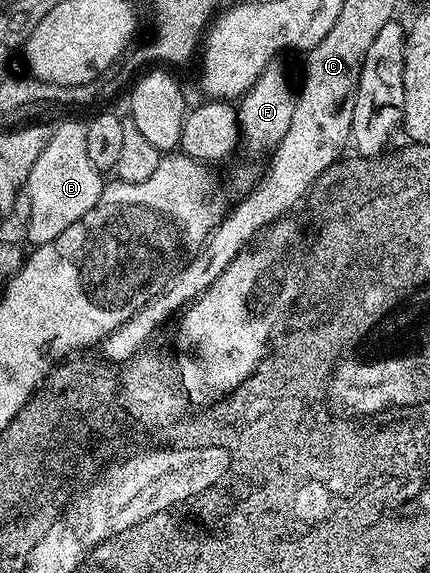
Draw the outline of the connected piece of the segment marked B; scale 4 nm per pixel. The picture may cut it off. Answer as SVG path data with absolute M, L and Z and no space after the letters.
M83 120L64 121L60 126L57 124L50 135L50 143L46 143L34 167L30 167L26 186L30 199L26 232L33 246L45 245L58 239L58 235L62 235L70 223L78 223L82 215L86 215L86 211L98 203L98 195L104 190L106 181L100 178L103 177L101 170L90 163L90 154L86 151L87 130Z

